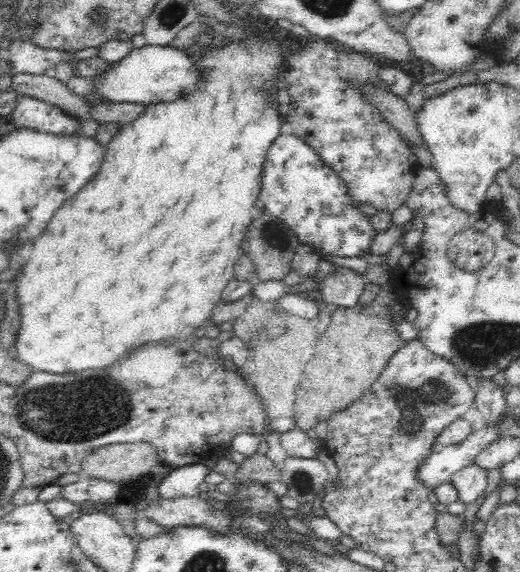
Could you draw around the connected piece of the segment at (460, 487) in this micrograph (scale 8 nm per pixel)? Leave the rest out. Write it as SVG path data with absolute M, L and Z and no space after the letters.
M469 464L463 470L455 472L452 485L457 491L457 499L463 504L475 503L486 491L487 471Z

